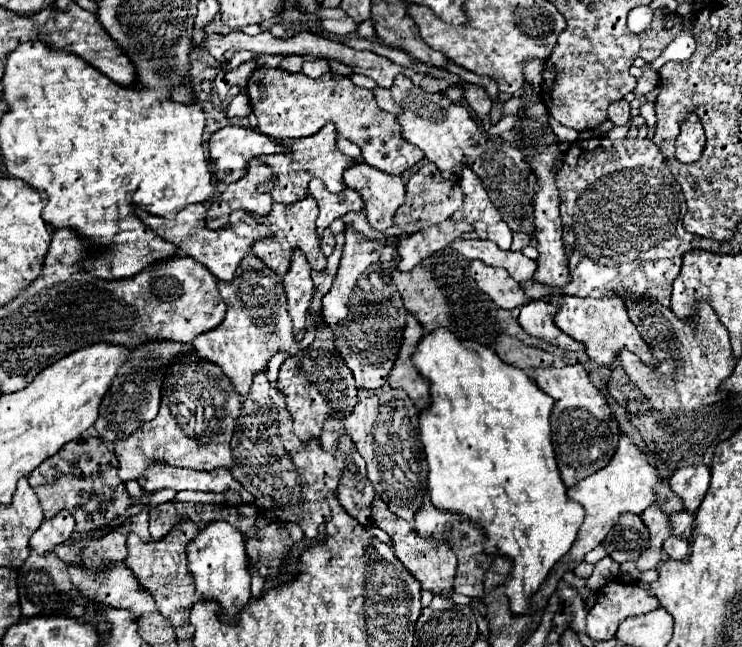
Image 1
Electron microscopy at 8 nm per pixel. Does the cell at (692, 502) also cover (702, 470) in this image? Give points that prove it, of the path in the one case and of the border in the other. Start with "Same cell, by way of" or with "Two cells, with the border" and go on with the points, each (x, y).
Same cell, by way of (695, 486)

